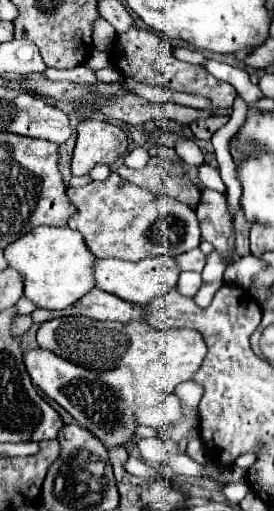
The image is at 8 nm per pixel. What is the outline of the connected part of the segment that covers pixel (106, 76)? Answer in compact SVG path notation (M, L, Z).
M108 66L108 68L102 68L102 70L98 70L96 72L96 76L98 76L98 80L100 82L120 82L120 72L114 68L114 66Z

